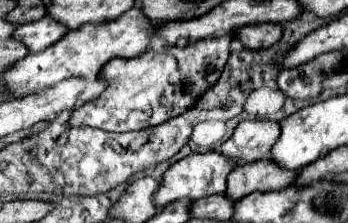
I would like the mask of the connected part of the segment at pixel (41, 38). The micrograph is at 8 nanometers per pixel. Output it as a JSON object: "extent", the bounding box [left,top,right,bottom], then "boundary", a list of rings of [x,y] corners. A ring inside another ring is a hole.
{"extent":[16,17,66,53],"boundary":[[[52,17],[28,23],[28,25],[20,25],[16,29],[16,39],[20,39],[30,53],[38,53],[44,51],[46,47],[50,47],[52,43],[56,43],[60,37],[64,37],[66,29],[64,25],[56,25],[56,21],[52,21]]]}

